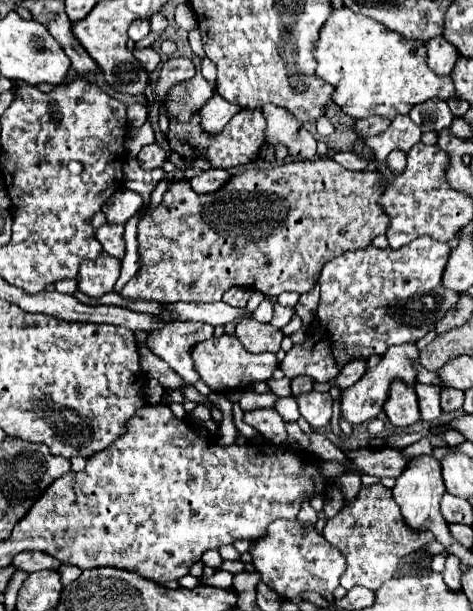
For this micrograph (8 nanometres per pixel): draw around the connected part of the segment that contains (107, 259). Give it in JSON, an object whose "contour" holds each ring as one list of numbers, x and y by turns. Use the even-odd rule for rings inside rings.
{"contour":[[102,252,94,262,90,260,82,262,78,276,78,290,88,296,102,296,106,292,112,292,118,276,120,276,118,258]]}

